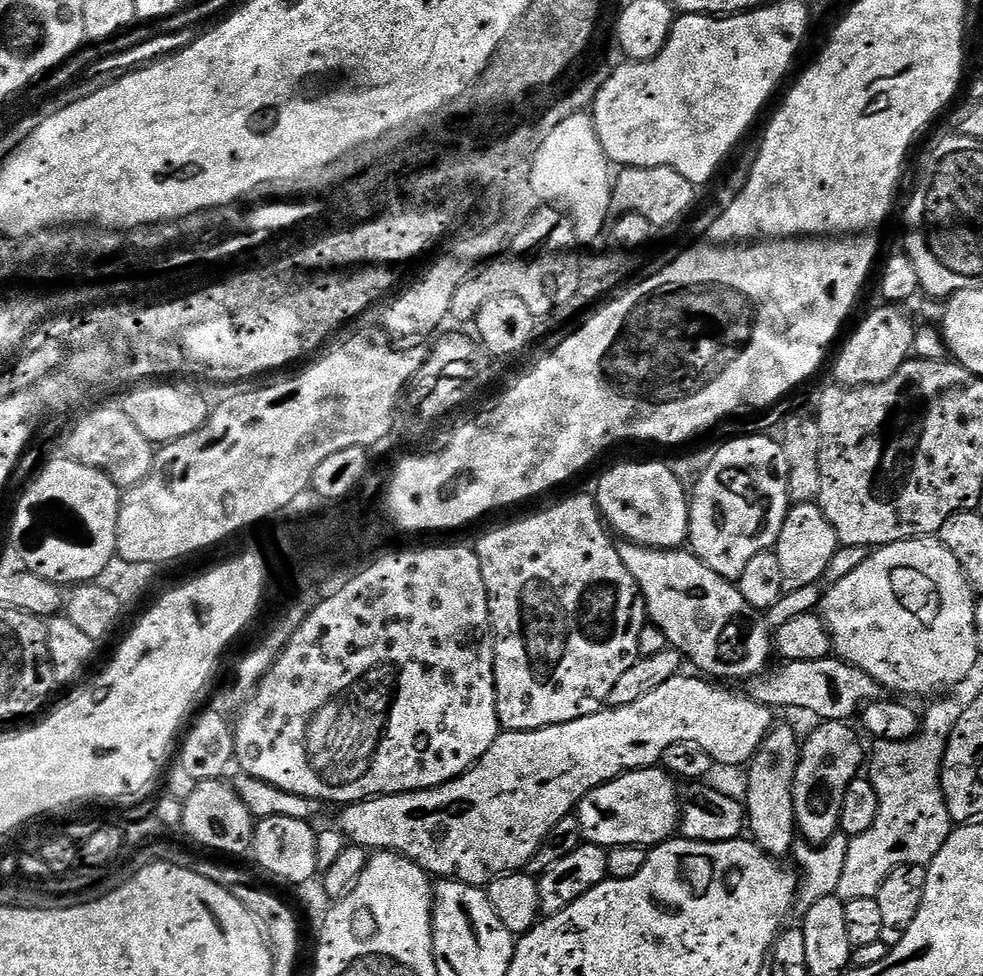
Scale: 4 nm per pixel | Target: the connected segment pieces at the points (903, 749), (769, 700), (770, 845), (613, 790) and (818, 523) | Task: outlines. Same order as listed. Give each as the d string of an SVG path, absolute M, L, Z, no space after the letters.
M940 700L923 713L920 731L908 740L875 741L866 760L866 776L878 794L878 818L874 826L851 837L846 850L846 867L838 881L836 895L841 900L876 897L882 882L903 864L931 864L952 833L954 822L944 801L940 771L948 749L948 739L962 718L965 705L956 700Z
M830 654L826 658L818 658L814 662L794 662L789 660L779 665L781 668L773 667L771 670L765 670L759 676L752 677L747 681L746 694L754 702L773 710L779 708L801 708L804 712L809 712L815 719L820 722L838 720L848 722L863 709L864 705L871 704L874 700L883 700L886 696L886 690L866 670L858 670L858 666L847 664L846 661Z
M790 725L773 727L772 731L758 746L747 765L748 800L746 799L746 828L751 839L768 856L784 858L792 851L798 839L796 831L796 815L794 814L794 798L792 783L800 761L802 740Z
M653 766L625 772L618 779L590 790L578 805L581 837L605 850L622 844L639 844L651 849L673 839L680 822L680 792L676 784L663 767Z
M819 503L792 504L786 514L786 522L782 522L782 534L778 534L778 542L774 549L778 566L782 570L784 591L793 592L802 590L802 586L820 584L830 558L834 558L834 554L841 547L838 534L834 534L834 526L830 526Z

